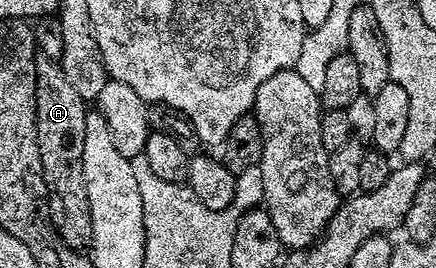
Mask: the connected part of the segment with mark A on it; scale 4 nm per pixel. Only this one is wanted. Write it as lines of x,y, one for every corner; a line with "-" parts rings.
39,57
36,61
36,132
42,175
46,181
46,212
66,246
81,251
92,240
92,216
88,208
88,188
84,184
84,128
88,102
72,89
57,62

